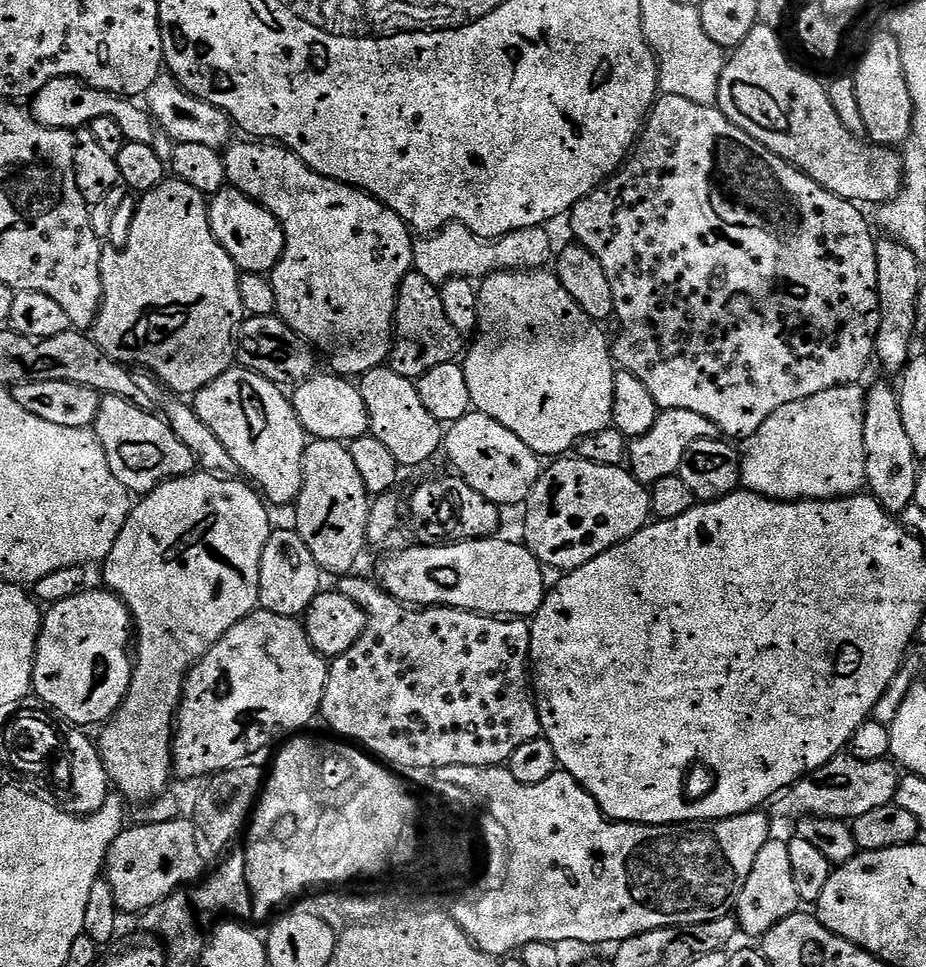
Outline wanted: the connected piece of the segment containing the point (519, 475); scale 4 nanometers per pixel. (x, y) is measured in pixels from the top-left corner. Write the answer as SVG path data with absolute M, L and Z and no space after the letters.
M473 410L460 420L455 420L447 429L442 448L445 453L448 451L448 460L457 468L453 469L458 473L460 479L465 480L474 490L478 490L478 494L482 494L484 498L498 506L523 505L532 495L532 487L540 481L541 457L537 456L534 450L530 450L530 446L526 446L526 442L522 442L522 438L518 438L518 434L514 434L506 426L502 426L502 422L481 412Z

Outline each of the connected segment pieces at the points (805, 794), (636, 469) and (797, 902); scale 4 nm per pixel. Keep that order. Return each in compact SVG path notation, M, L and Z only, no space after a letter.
M841 754L826 762L826 766L822 766L817 772L800 777L796 783L784 789L775 797L771 805L771 815L793 822L799 822L809 816L851 822L857 816L867 814L869 810L893 803L901 775L901 769L891 759L859 760L857 756Z
M665 408L646 434L635 437L629 443L627 467L641 484L651 486L662 478L677 475L686 450L690 450L694 442L713 439L717 432L717 426L710 418L704 418L702 414L694 414L694 410Z
M773 838L758 850L758 858L754 860L754 870L750 870L750 878L746 878L746 886L736 904L735 917L741 933L762 938L782 918L794 914L801 907L802 901L795 885L794 870L791 869L790 850L782 839Z

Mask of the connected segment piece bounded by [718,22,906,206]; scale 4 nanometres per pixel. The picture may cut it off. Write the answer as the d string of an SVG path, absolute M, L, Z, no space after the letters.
M757 22L750 34L746 34L744 41L727 57L718 90L720 113L730 118L734 126L746 130L750 138L762 142L762 146L778 154L787 164L792 164L817 180L823 188L830 190L838 198L851 200L860 206L887 204L900 193L904 184L906 173L903 155L895 147L865 142L861 137L850 134L850 130L842 126L842 118L834 114L834 106L830 106L827 87L823 83L820 85L810 73L795 68L788 61L778 33L780 32L775 27Z

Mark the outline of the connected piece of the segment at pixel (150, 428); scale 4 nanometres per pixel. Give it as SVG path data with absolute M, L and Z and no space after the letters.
M104 396L100 402L98 418L94 425L94 431L102 450L106 450L106 462L110 462L110 470L122 486L126 486L133 494L147 494L154 491L158 485L164 484L167 480L176 480L180 476L189 476L197 471L198 461L190 446L174 434L174 430L169 426L167 419L156 417L155 411L147 408L140 408L133 402L121 396Z

